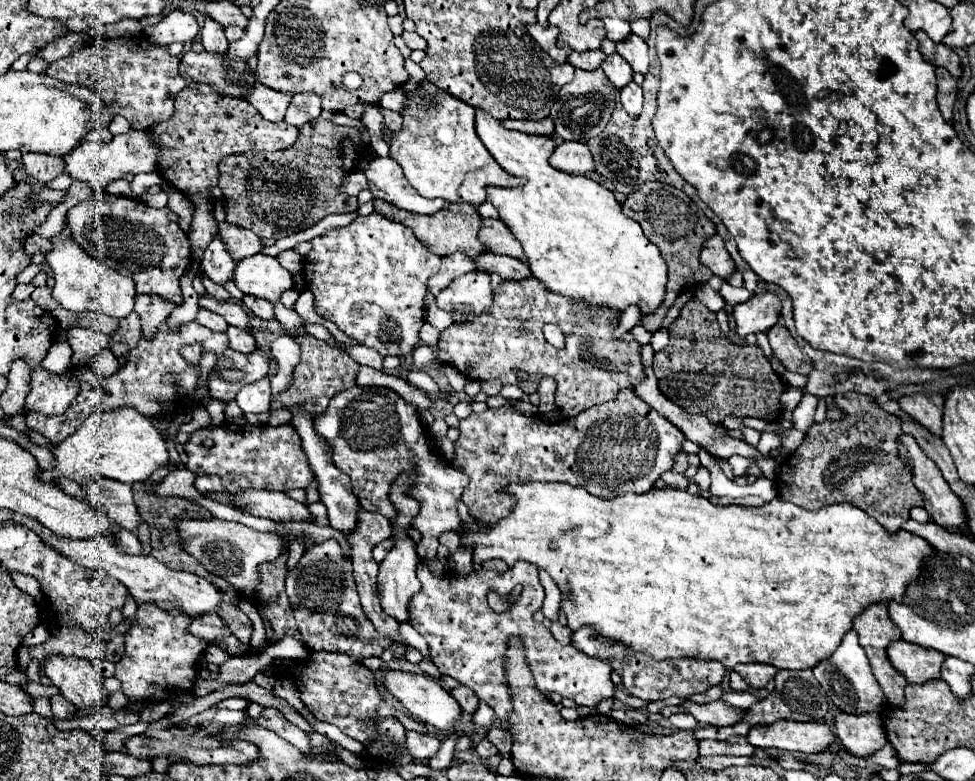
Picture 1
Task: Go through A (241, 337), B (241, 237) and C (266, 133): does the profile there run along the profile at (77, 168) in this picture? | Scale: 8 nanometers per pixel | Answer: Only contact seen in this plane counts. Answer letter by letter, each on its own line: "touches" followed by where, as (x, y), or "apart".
A: apart
B: apart
C: touches (158, 149)

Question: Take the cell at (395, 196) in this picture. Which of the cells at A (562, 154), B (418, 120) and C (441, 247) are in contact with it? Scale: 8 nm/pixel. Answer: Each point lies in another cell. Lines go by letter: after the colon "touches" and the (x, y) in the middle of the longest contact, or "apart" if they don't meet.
A: apart
B: touches (412, 185)
C: touches (409, 210)

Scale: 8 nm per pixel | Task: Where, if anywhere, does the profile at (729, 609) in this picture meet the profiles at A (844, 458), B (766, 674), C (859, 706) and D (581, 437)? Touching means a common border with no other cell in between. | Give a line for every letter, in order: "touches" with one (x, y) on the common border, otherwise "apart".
A: touches (838, 503)
B: touches (756, 662)
C: touches (835, 650)
D: touches (560, 482)

